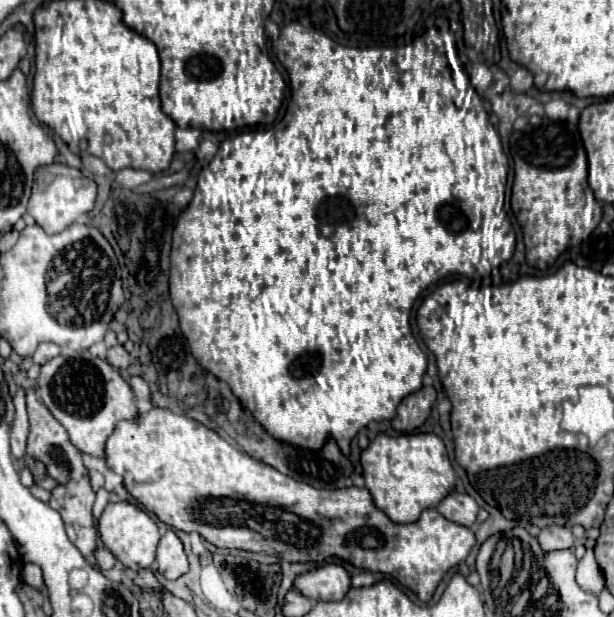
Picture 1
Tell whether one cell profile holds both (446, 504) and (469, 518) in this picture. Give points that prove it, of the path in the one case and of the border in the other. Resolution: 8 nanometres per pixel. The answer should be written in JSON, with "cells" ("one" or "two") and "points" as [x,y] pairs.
{"cells":"one","points":[[458,508]]}

